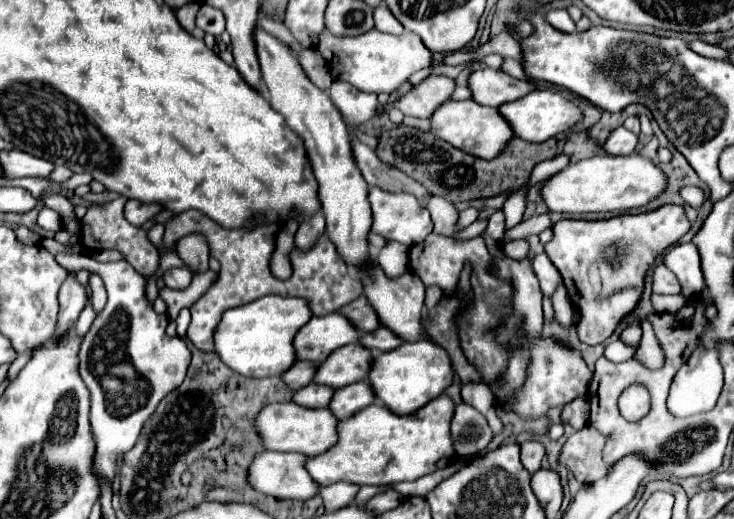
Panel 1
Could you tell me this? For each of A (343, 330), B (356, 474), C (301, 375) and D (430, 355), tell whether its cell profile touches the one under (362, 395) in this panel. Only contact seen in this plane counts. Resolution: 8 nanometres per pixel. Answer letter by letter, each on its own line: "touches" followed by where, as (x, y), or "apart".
A: apart
B: touches (357, 411)
C: apart
D: touches (371, 388)

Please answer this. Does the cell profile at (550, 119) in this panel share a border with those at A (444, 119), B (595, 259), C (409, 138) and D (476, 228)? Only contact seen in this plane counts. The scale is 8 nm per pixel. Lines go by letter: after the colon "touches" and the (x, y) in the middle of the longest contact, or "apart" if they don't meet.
A: touches (506, 121)
B: apart
C: touches (535, 142)
D: apart

